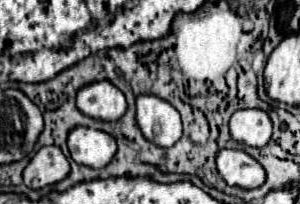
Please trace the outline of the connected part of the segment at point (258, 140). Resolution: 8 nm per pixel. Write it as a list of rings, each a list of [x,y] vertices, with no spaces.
[[[244,108],[232,114],[230,132],[234,140],[250,146],[266,146],[272,136],[272,120],[260,108]]]

